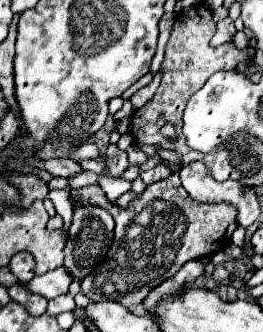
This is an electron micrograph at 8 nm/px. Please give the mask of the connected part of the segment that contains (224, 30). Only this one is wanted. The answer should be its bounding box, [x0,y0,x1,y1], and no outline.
[209,17,237,47]

